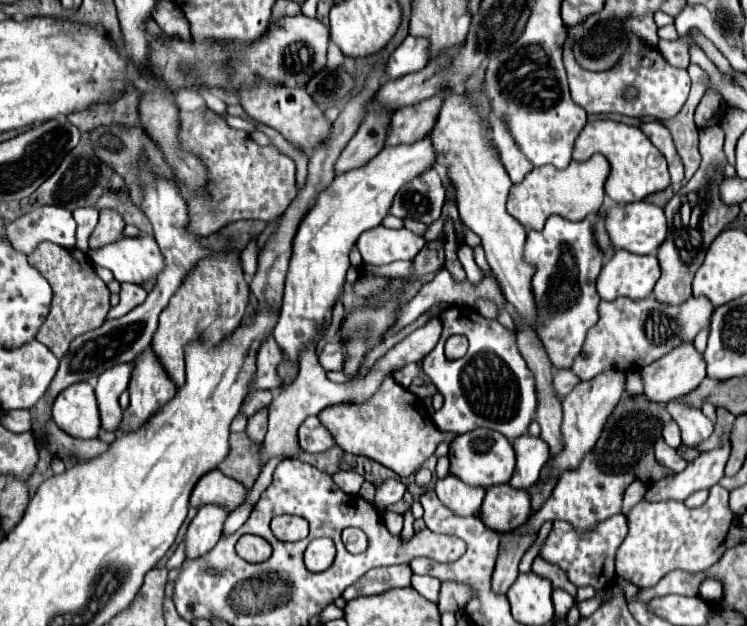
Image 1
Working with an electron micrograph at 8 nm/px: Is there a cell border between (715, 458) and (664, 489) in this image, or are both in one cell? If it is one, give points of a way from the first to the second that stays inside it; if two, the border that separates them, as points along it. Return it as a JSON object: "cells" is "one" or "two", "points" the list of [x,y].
{"cells":"one","points":[[697,465]]}

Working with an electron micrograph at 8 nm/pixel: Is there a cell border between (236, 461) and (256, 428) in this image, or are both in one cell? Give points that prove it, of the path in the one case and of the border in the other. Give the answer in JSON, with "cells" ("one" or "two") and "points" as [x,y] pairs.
{"cells":"two","points":[[246,430],[248,437],[250,437],[252,441],[263,444]]}

